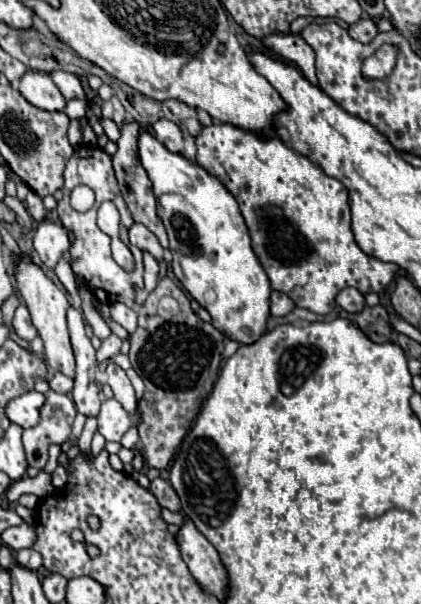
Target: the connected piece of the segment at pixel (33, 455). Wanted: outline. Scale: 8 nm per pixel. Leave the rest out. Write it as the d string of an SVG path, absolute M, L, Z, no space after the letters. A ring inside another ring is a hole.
M50 390L46 394L46 404L42 406L42 420L38 426L24 430L24 450L28 464L42 470L48 462L48 448L52 444L62 444L72 432L76 418L74 402L66 394Z

